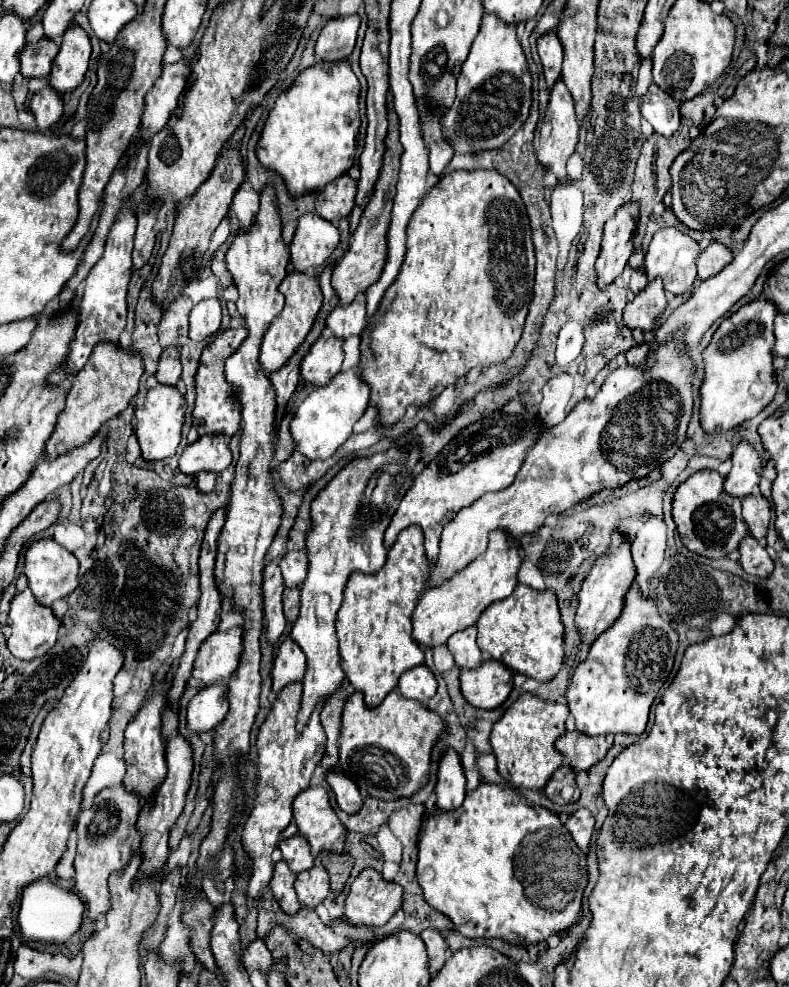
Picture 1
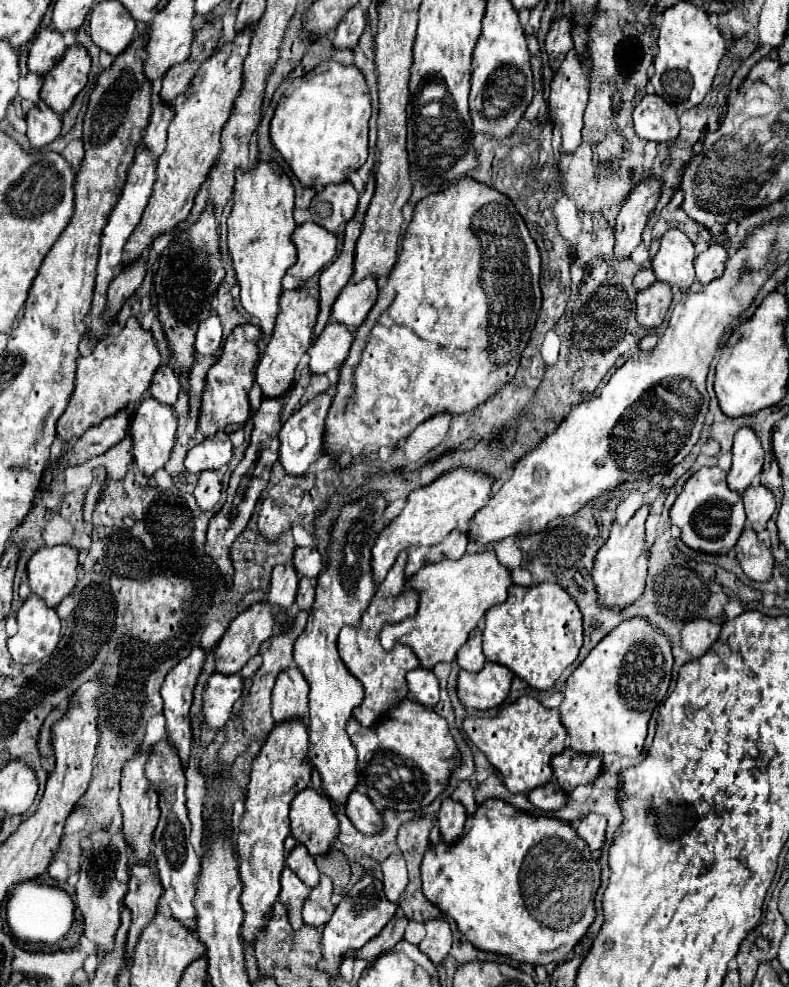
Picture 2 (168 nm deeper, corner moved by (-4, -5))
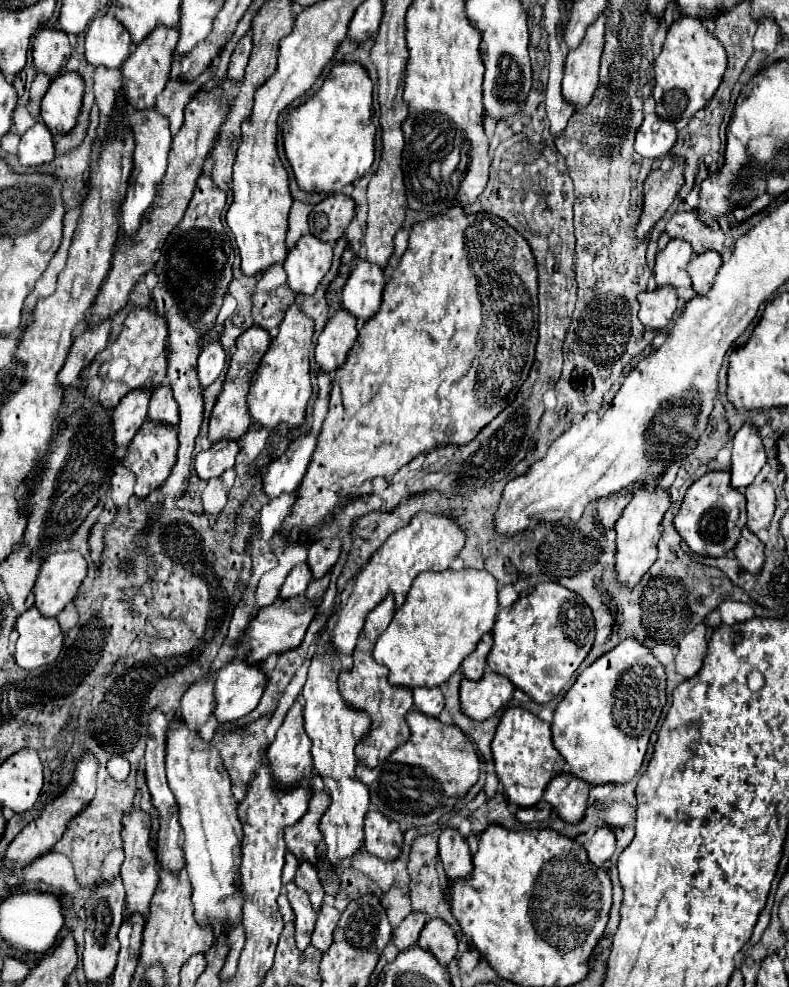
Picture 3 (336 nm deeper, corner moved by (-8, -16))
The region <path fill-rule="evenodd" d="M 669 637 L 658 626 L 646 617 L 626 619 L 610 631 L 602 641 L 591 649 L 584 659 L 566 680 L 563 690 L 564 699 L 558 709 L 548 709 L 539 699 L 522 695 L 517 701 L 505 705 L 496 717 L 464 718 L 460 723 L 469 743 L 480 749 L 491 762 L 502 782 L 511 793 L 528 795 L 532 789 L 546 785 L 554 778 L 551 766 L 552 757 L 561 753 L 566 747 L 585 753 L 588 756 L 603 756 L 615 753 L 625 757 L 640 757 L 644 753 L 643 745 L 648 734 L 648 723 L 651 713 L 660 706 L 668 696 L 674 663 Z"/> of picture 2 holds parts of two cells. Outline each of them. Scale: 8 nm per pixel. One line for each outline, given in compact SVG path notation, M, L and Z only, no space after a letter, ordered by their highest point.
M638 616L617 625L594 649L591 649L583 663L566 680L566 688L562 692L564 699L558 708L561 721L567 730L568 748L588 756L615 753L636 758L643 755L651 713L668 696L667 689L672 679L671 668L674 659L669 642L669 637L663 630L659 630L658 626L652 624L646 617Z
M522 695L517 701L505 705L496 717L464 718L460 723L469 743L480 749L491 762L502 782L511 793L528 795L532 789L546 785L554 778L552 757L561 753L568 742L567 730L558 709L548 709L539 699Z

